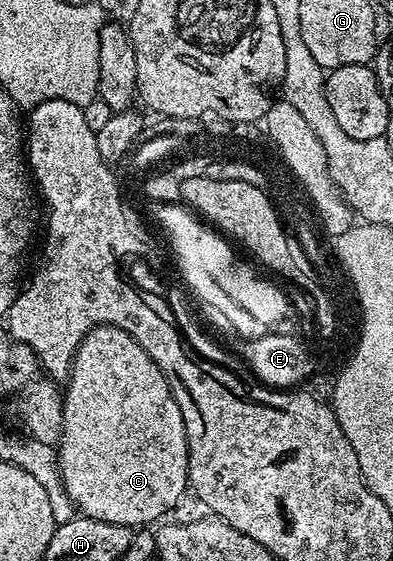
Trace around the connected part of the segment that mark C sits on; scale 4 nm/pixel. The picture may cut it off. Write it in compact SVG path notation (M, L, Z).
M96 324L93 325L91 332L86 335L80 341L80 346L76 349L76 355L74 356L74 360L72 361L72 368L68 371L68 376L66 379L66 385L63 387L62 390L62 397L64 400L64 419L62 420L62 432L60 433L60 441L58 443L58 453L59 453L59 465L60 465L60 474L61 474L61 482L65 486L66 492L69 494L69 499L72 501L72 505L75 507L77 511L85 518L93 518L94 520L100 521L108 521L110 524L118 524L120 526L130 526L133 528L144 528L147 527L149 524L154 524L150 522L159 523L161 519L160 517L163 516L167 510L172 510L175 508L176 505L180 502L180 497L183 496L184 490L185 494L186 491L189 489L188 484L188 441L186 440L186 424L182 420L182 412L178 408L178 400L174 400L174 396L170 392L170 384L166 380L166 376L162 372L162 368L158 368L158 364L154 364L152 362L152 357L144 351L140 345L135 342L131 336L129 336L126 331L122 328L118 328L117 326L110 326L107 324Z

